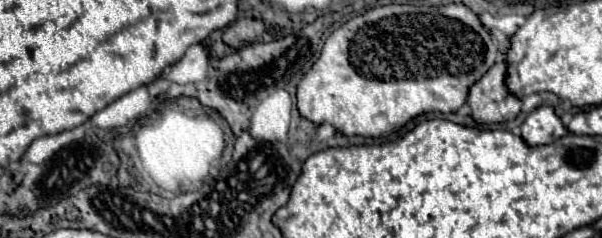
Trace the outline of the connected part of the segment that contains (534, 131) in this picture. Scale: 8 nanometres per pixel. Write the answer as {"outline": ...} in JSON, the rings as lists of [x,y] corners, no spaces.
{"outline":[[[552,106],[536,108],[522,124],[522,138],[526,142],[532,142],[532,146],[556,142],[556,138],[562,138],[564,134],[568,134],[568,128]]]}

